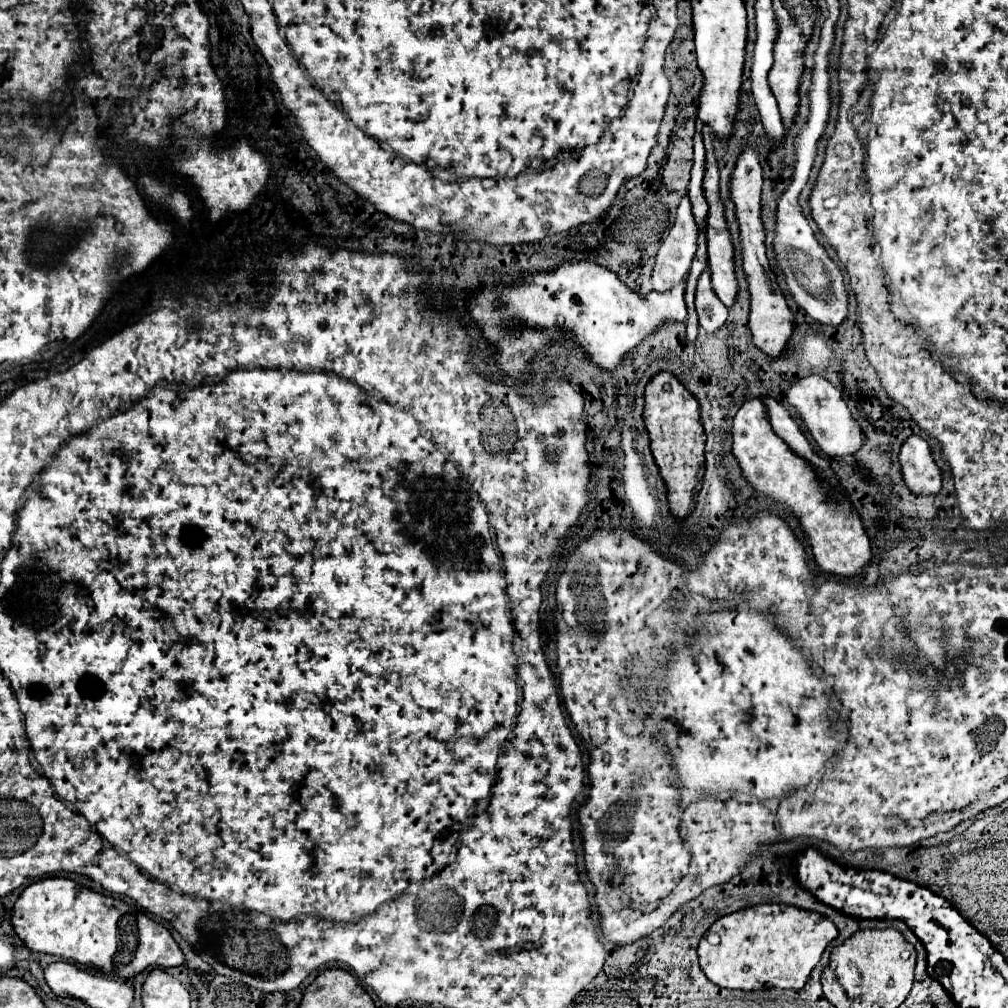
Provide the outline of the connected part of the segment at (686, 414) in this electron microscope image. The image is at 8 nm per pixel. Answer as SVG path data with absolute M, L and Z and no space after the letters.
M661 371L651 377L645 387L645 427L651 437L651 451L659 465L661 477L667 485L667 499L675 517L685 517L695 507L697 493L701 489L701 477L705 473L705 431L701 423L701 407L691 391L669 371Z

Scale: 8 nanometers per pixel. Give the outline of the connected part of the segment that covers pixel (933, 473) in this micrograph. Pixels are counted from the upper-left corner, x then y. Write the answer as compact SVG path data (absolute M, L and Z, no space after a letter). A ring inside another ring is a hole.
M911 435L899 453L903 481L915 493L935 495L941 489L941 469L933 461L929 443L923 437Z

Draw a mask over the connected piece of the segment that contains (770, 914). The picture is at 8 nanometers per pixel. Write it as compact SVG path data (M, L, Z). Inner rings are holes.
M773 903L773 905L757 905L757 907L749 907L749 909L743 909L743 911L735 911L731 915L725 915L721 919L717 919L707 935L703 935L703 939L699 941L699 947L697 947L697 955L699 955L699 965L703 969L703 973L707 975L707 979L723 989L743 989L743 991L751 991L751 989L771 989L771 987L777 987L777 989L801 989L811 973L811 969L817 965L817 961L821 959L825 947L829 945L829 941L833 941L837 937L837 927L833 925L833 921L829 921L827 917L823 917L821 913L815 913L815 911L805 911L805 909L799 909L799 907L793 907L793 905L779 905L779 903ZM709 933L717 933L719 935L719 943L717 945L711 945L707 941L707 935Z

